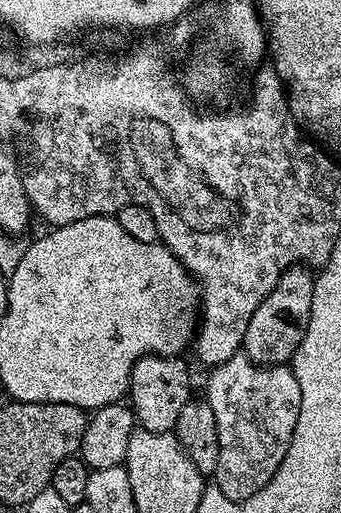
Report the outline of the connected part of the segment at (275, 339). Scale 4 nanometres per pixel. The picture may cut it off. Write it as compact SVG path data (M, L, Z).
M305 265L290 267L280 277L280 281L276 281L272 293L268 293L268 297L256 305L256 313L252 313L252 321L248 321L242 342L242 351L250 360L264 367L286 365L293 360L300 341L304 341L308 317L312 317L315 278L315 272Z

